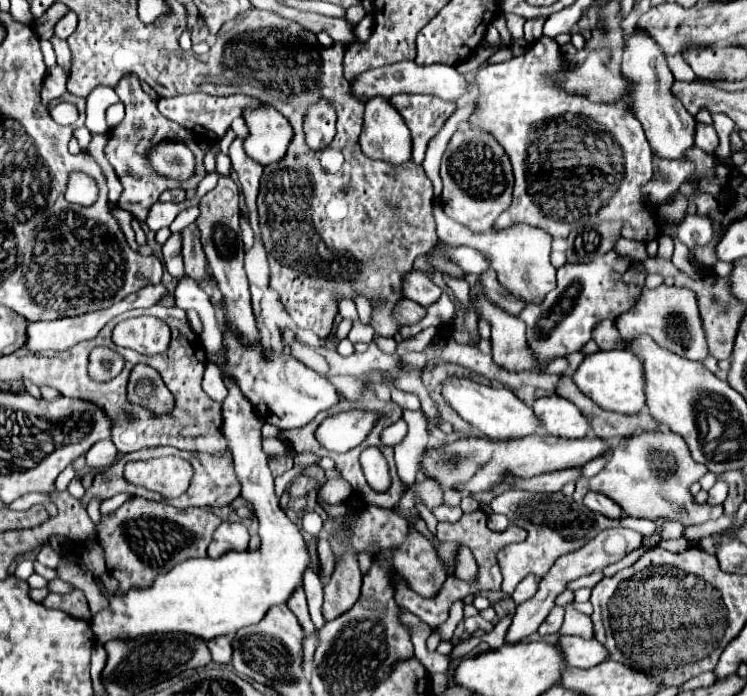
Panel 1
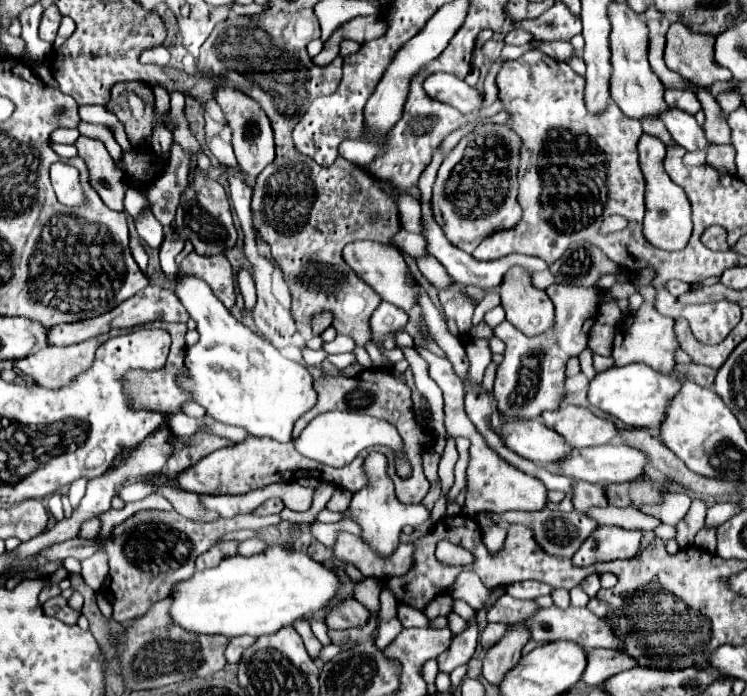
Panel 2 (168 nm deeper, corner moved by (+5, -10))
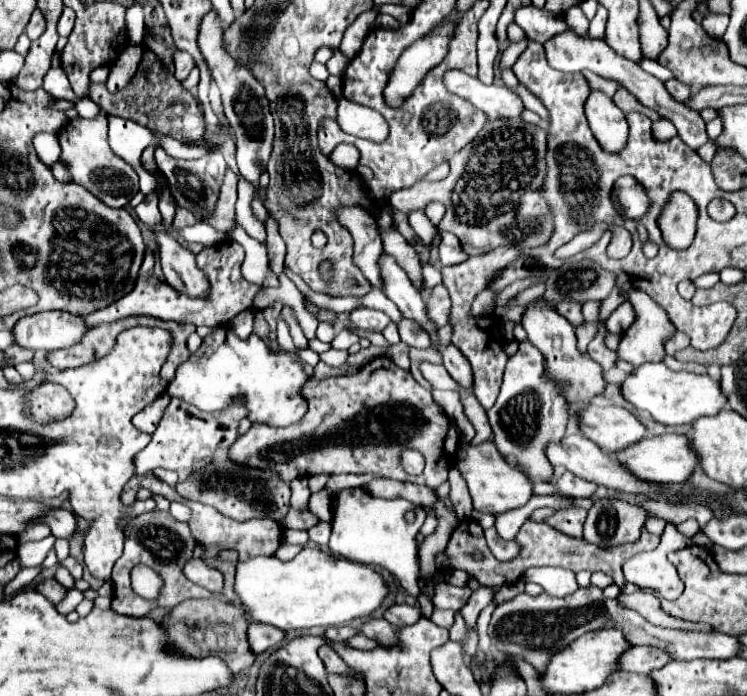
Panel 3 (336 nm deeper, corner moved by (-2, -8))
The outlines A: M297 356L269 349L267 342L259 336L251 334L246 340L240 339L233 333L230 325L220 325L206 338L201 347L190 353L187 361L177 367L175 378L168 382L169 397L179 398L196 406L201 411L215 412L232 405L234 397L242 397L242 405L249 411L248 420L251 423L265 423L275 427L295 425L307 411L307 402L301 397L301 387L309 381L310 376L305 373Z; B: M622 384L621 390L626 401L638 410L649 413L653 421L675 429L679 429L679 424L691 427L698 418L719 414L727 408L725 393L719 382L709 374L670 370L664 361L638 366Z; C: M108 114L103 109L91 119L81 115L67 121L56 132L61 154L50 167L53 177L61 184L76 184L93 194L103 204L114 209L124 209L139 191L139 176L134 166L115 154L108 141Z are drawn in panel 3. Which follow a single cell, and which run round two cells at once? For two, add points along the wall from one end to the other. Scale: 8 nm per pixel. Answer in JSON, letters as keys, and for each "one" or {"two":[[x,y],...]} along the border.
{"A":"one","B":"one","C":"one"}

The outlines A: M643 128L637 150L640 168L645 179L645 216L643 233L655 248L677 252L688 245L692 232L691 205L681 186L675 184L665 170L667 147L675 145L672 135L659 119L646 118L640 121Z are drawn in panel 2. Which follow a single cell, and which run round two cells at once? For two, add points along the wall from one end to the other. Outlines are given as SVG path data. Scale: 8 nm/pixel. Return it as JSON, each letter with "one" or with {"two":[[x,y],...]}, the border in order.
{"A":{"two":[[643,133],[656,136],[666,147]]}}

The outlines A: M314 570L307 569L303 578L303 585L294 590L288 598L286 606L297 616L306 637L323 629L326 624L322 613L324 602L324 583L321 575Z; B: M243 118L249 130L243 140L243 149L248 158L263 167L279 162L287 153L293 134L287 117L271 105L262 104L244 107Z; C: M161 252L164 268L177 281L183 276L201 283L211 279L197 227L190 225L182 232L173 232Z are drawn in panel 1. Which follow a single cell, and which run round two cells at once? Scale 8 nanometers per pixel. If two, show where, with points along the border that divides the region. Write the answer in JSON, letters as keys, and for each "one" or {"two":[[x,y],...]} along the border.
{"A":{"two":[[302,587],[308,614],[317,630]]},"B":"one","C":{"two":[[182,232],[181,259],[186,275]]}}

